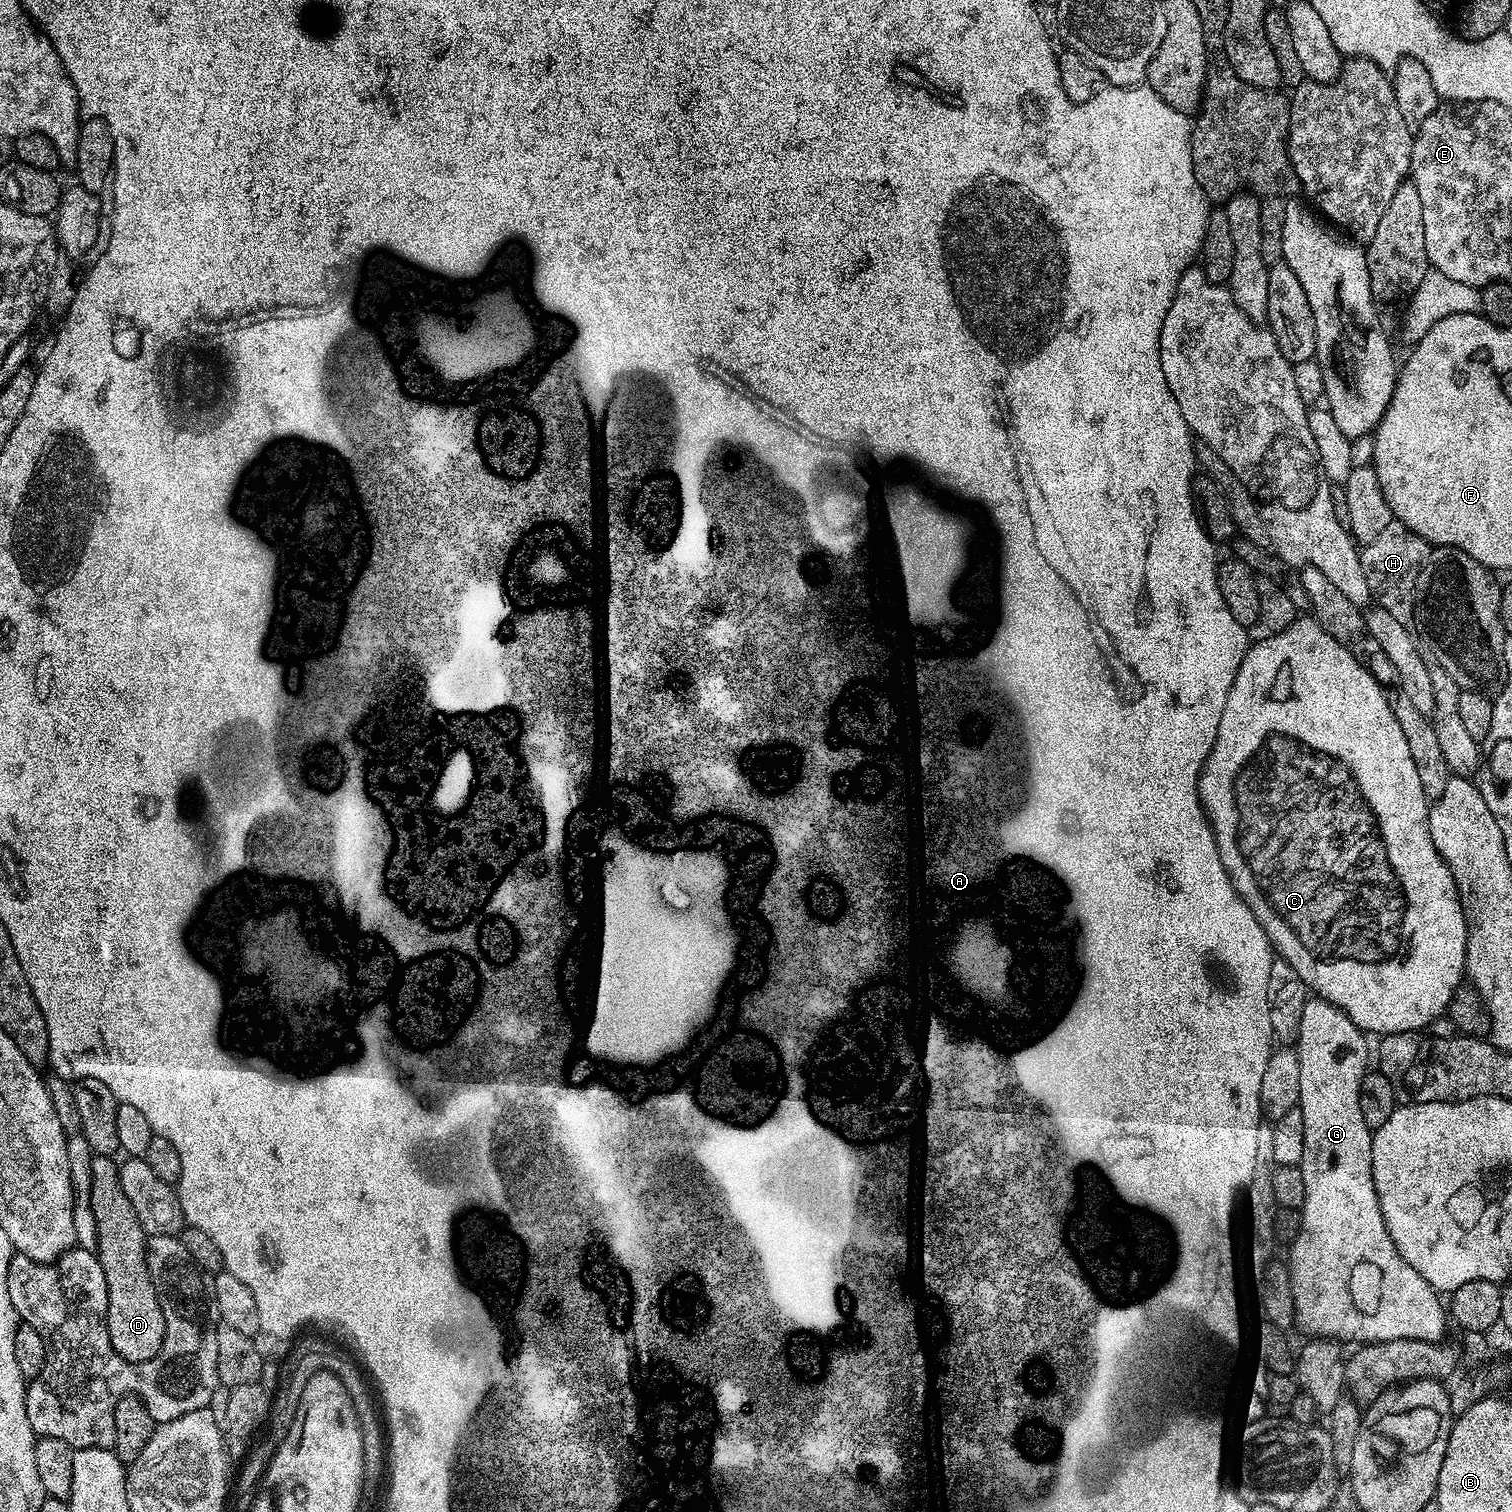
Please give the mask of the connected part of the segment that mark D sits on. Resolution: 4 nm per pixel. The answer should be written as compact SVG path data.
M93 1155L90 1165L90 1206L97 1226L95 1253L100 1257L102 1274L106 1276L106 1290L111 1295L111 1309L106 1310L116 1348L128 1359L142 1360L159 1348L163 1331L160 1308L157 1308L144 1269L146 1234L130 1206L130 1198L122 1194L118 1164L113 1157Z

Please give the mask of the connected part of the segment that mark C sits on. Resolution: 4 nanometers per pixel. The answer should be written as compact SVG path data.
M1297 618L1286 630L1265 635L1263 637L1265 640L1260 640L1257 644L1255 641L1242 658L1242 666L1238 666L1238 674L1234 678L1234 686L1230 686L1230 698L1226 698L1226 710L1222 714L1222 722L1218 722L1218 738L1206 758L1204 768L1200 771L1200 801L1208 814L1208 820L1212 823L1212 832L1216 835L1218 850L1228 871L1228 877L1234 882L1240 897L1246 901L1250 910L1258 918L1262 930L1266 930L1275 955L1281 960L1290 962L1290 966L1294 966L1294 970L1298 970L1298 978L1302 978L1302 982L1306 982L1309 990L1317 997L1328 1000L1342 1009L1365 1034L1380 1032L1379 1035L1385 1037L1399 1032L1419 1032L1435 1025L1436 1021L1447 1013L1448 1003L1454 998L1456 991L1462 987L1462 981L1466 976L1464 963L1468 946L1468 919L1464 916L1464 906L1460 901L1460 891L1454 880L1454 874L1450 874L1446 862L1440 857L1430 838L1430 826L1428 825L1430 801L1422 790L1422 781L1418 778L1418 766L1414 766L1410 746L1406 743L1406 734L1402 734L1402 726L1398 726L1398 718L1392 709L1389 693L1384 693L1383 686L1360 665L1361 657L1357 653L1342 642L1338 642L1338 638L1330 635L1315 618L1307 619Z

